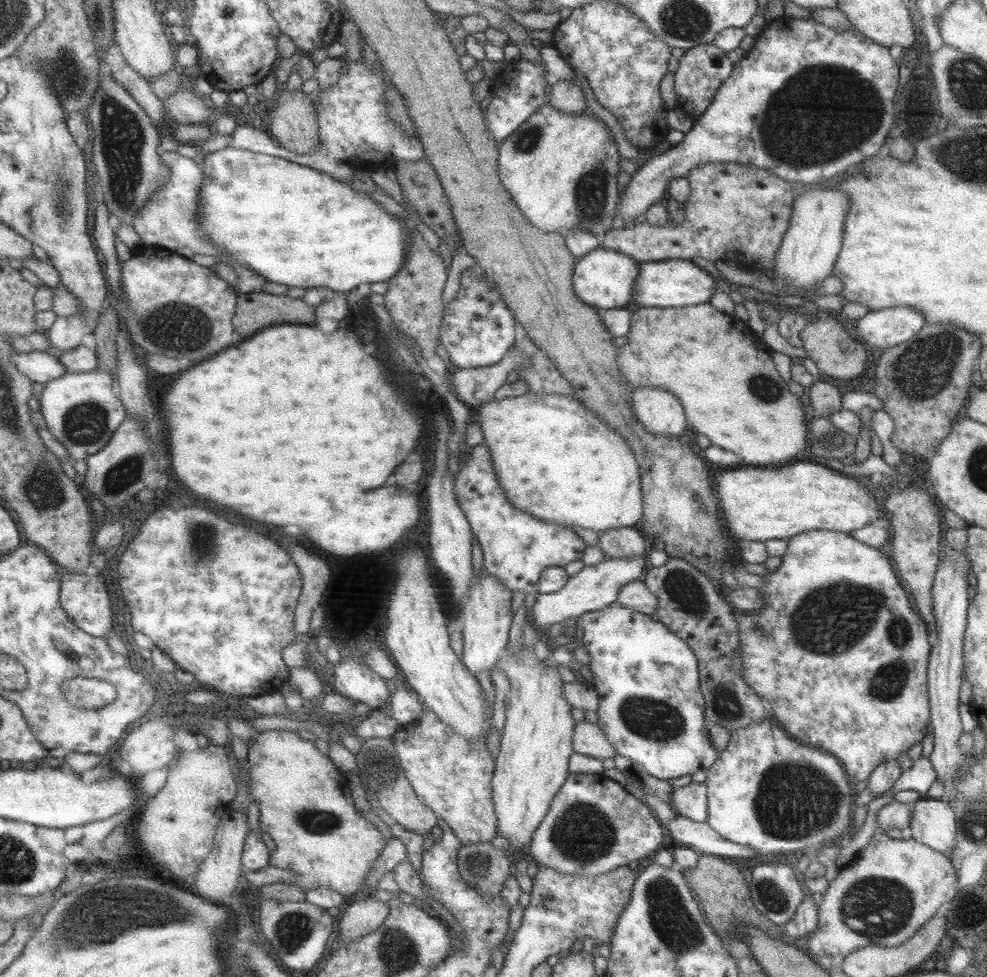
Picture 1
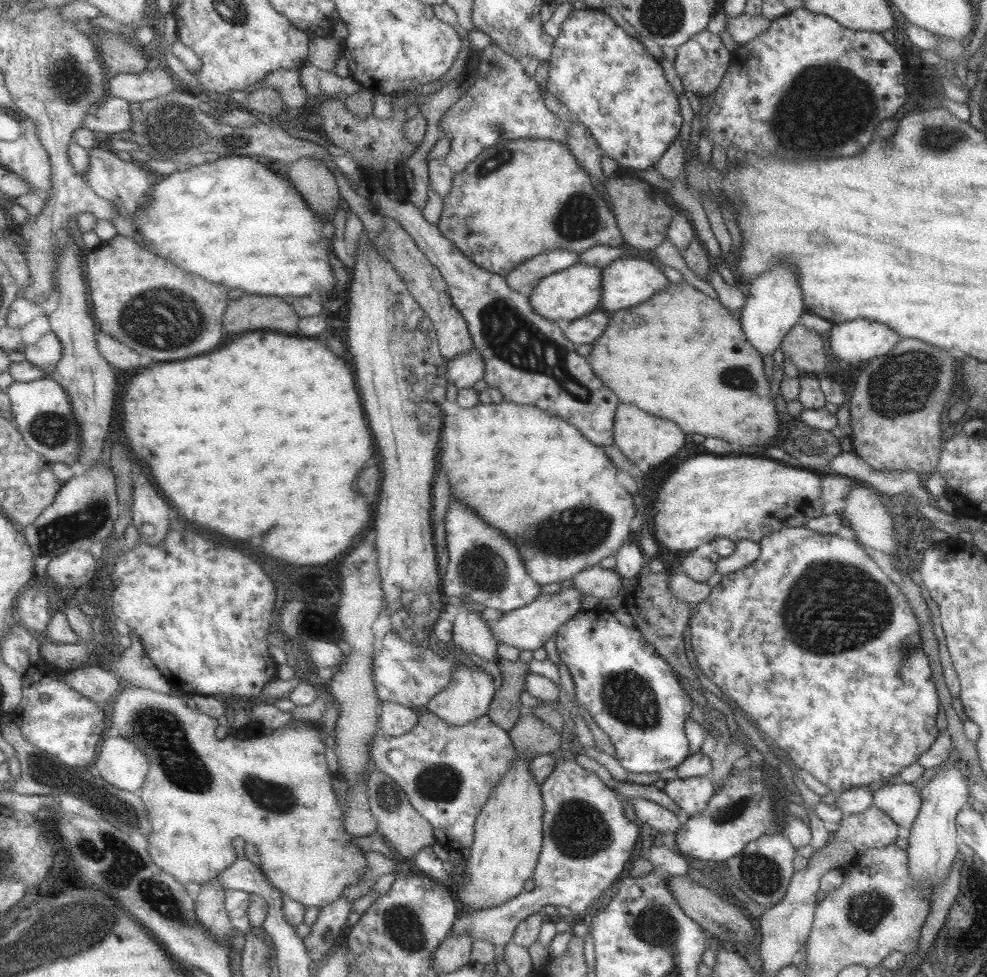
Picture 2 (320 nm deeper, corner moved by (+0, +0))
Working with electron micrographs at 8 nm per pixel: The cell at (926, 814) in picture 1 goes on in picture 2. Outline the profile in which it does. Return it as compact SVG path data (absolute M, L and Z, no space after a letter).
M899 781L873 789L871 805L884 812L897 825L910 830L921 804L915 784Z

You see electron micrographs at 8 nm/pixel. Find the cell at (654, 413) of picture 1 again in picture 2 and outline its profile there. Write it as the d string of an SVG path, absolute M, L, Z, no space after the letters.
M619 403L615 409L612 426L613 445L615 444L623 456L636 466L644 461L650 468L661 464L669 456L677 454L683 448L685 440L689 440L688 436L670 420L651 416L632 404Z

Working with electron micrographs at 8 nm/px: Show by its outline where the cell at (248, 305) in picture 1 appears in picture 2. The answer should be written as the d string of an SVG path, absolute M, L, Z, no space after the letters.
M243 294L239 300L233 300L227 308L223 320L229 332L260 331L261 329L297 332L299 316L292 304L283 302L277 296Z

